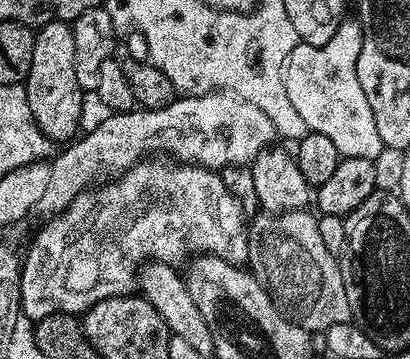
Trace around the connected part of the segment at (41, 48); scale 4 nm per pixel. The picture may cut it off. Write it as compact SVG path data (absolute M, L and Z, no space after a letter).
M47 22L35 30L33 44L33 66L29 68L29 76L25 83L29 112L33 112L33 120L41 128L41 132L56 144L67 144L80 133L81 104L84 91L77 84L77 72L73 72L73 32L69 22Z

